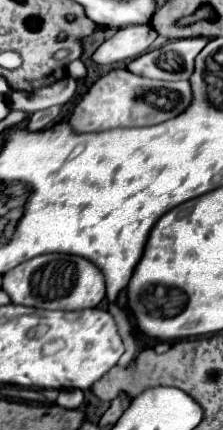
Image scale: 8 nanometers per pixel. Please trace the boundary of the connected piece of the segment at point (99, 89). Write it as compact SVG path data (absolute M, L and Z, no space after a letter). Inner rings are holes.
M114 69L90 87L90 91L76 105L70 123L78 133L106 131L116 127L146 127L174 119L176 115L184 113L190 107L190 103L190 81L154 81L146 77L136 77L128 69Z

